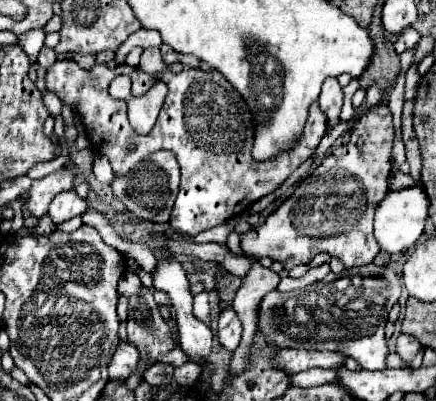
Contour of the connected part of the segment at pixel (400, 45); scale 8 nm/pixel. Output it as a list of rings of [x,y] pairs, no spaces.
[[[406,29],[406,31],[402,31],[402,35],[400,35],[398,41],[394,43],[396,53],[404,53],[406,49],[414,47],[418,41],[420,41],[420,33],[418,33],[418,31],[414,31],[414,29]]]

